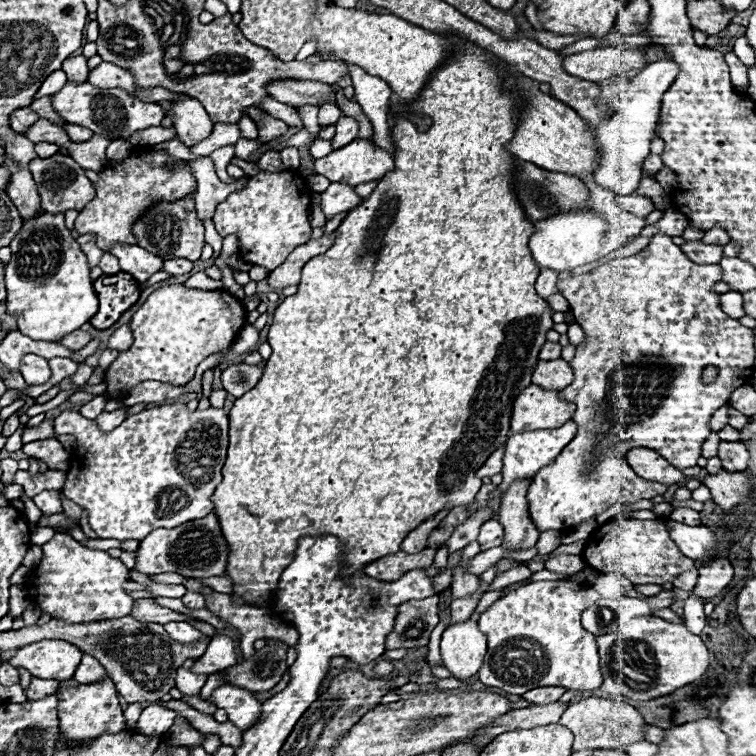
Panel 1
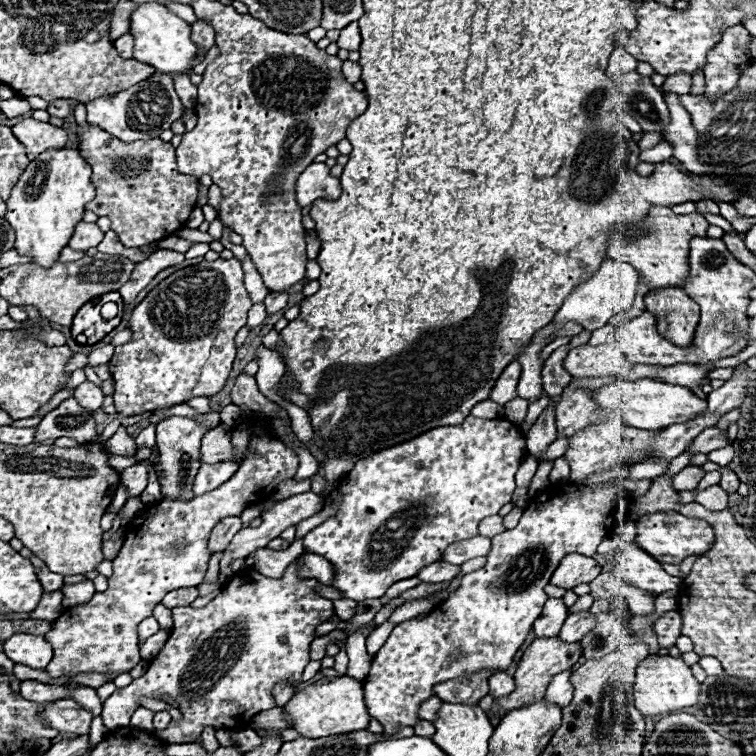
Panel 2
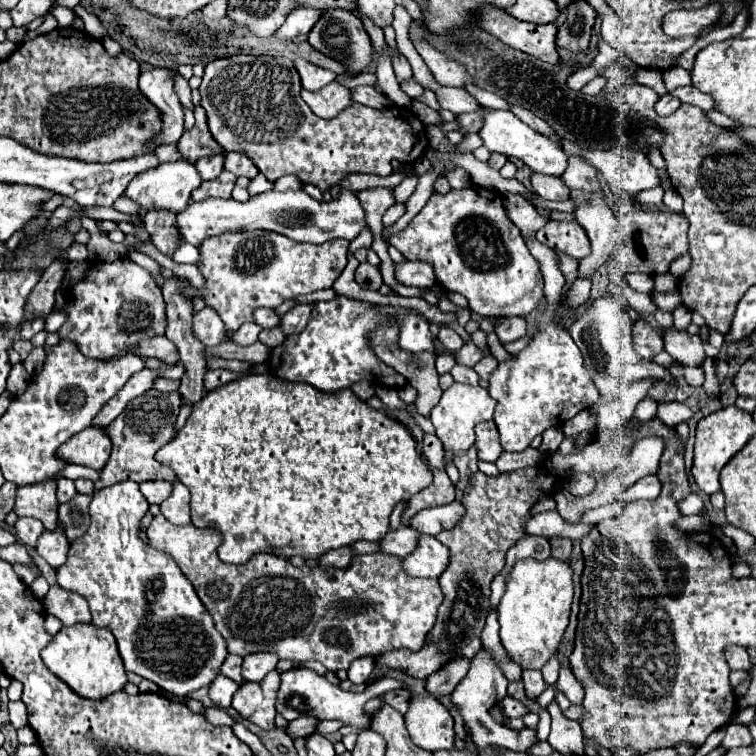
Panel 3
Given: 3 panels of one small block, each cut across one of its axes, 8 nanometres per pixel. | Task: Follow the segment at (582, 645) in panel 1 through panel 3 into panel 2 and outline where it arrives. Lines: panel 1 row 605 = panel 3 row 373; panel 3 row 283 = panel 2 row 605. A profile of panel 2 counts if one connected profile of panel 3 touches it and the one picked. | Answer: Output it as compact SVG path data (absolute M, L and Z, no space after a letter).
M548 598L540 618L534 622L536 636L558 636L564 620L568 616L568 608L564 606L562 598Z

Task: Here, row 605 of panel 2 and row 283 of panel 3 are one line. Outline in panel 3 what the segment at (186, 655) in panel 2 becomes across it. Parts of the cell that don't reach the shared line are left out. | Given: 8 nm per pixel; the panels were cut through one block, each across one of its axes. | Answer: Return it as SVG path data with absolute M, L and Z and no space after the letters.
M244 230L244 232L226 232L214 238L208 238L200 246L200 272L206 278L206 290L196 290L190 286L188 294L202 296L206 300L206 306L212 306L220 318L224 320L228 330L238 330L244 322L252 322L252 310L258 306L266 308L278 308L284 300L308 294L314 290L330 288L334 280L342 274L346 268L346 254L348 244L344 238L338 238L338 242L324 242L322 246L306 246L302 242L290 242L290 238L266 230Z

